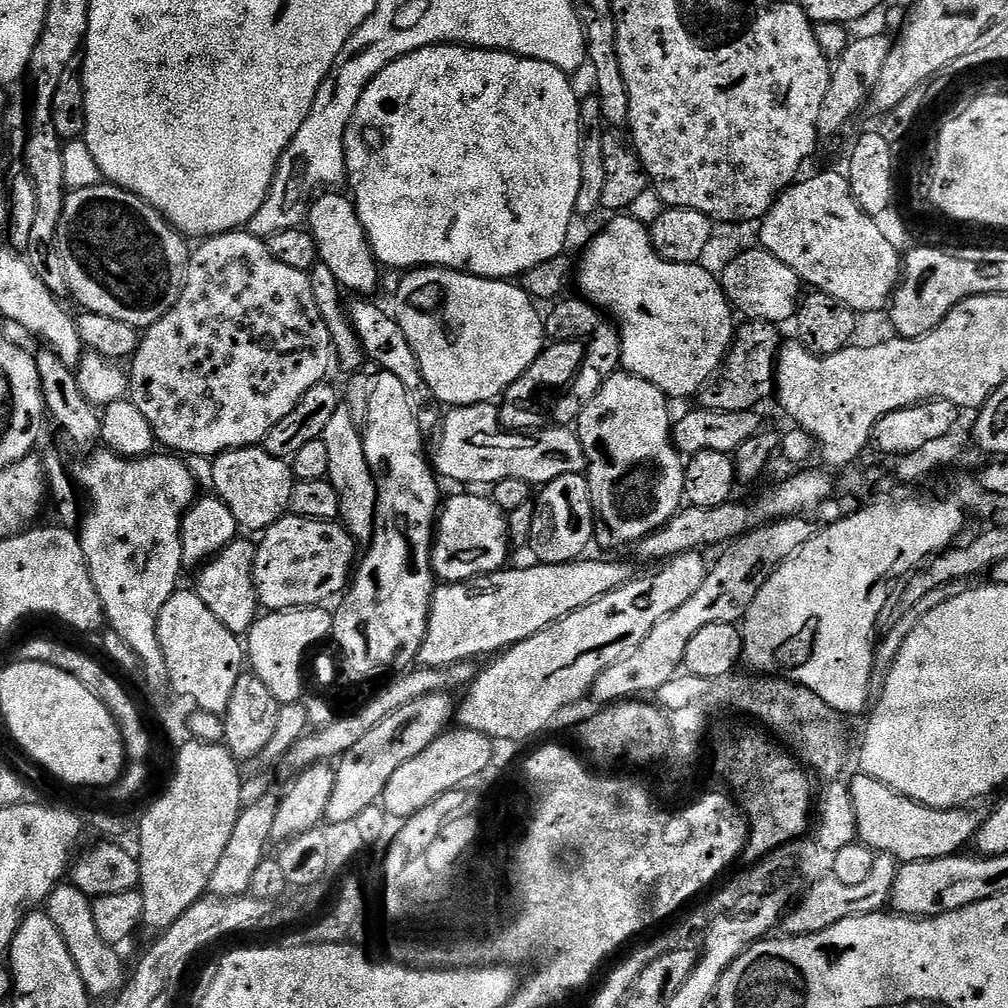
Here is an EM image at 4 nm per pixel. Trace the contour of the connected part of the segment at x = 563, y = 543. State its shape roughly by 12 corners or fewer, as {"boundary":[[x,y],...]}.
{"boundary":[[562,474],[535,497],[530,551],[581,559],[594,540],[588,477]]}

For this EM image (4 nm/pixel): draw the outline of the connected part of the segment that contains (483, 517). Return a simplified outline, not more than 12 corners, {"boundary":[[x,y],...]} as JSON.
{"boundary":[[487,495],[443,501],[437,581],[462,584],[509,563],[508,517]]}

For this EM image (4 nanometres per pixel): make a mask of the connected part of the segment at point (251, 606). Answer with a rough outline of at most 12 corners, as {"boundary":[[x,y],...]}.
{"boundary":[[237,538],[194,591],[243,637],[258,619],[256,544]]}

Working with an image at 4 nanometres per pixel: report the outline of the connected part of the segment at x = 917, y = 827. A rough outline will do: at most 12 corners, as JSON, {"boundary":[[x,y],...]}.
{"boundary":[[848,784],[856,839],[900,864],[963,853],[980,806],[931,808]]}

